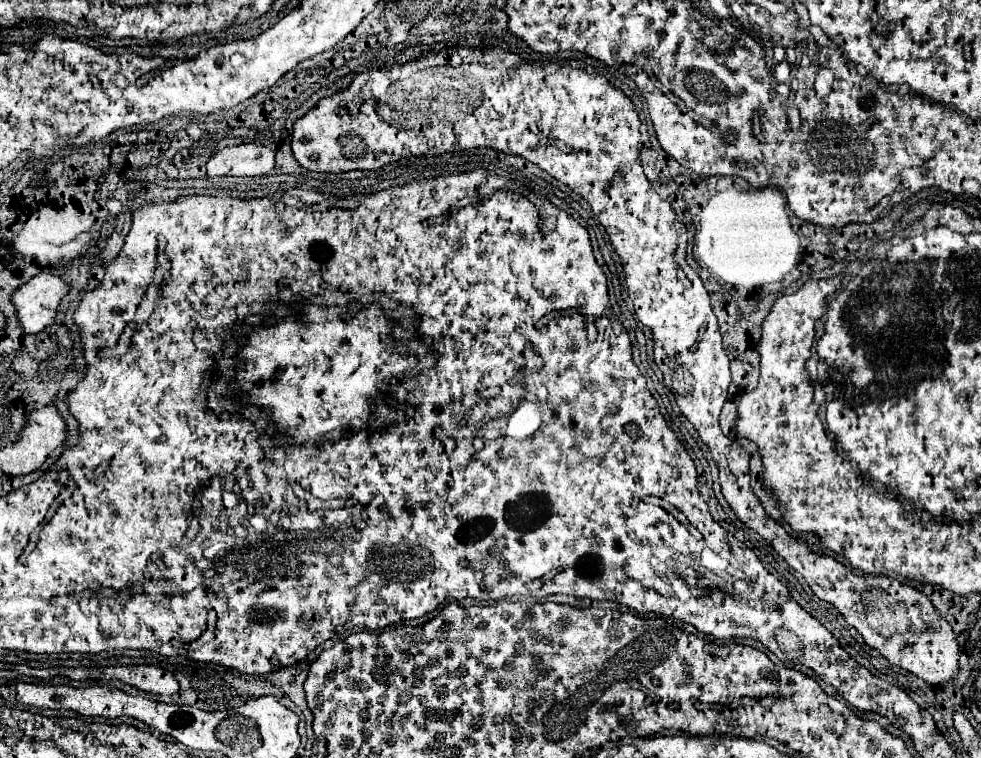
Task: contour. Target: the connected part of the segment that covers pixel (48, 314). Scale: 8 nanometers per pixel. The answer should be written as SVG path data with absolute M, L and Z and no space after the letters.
M40 272L22 288L18 288L12 294L12 302L18 310L24 332L38 334L40 330L52 326L58 306L68 292L70 284L50 272Z

